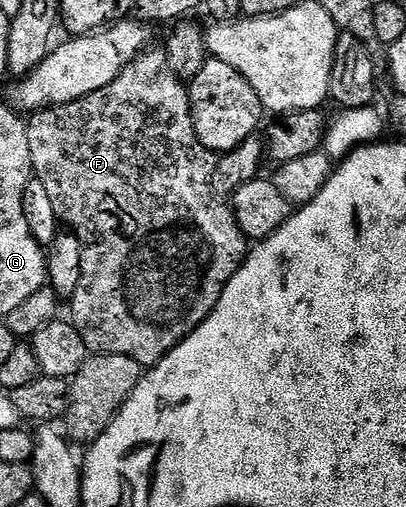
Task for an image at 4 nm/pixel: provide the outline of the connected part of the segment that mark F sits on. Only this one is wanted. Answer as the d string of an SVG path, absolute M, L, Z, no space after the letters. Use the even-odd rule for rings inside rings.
M148 48L132 59L121 71L121 75L117 75L117 79L109 83L109 87L101 87L101 91L85 95L73 103L52 105L49 109L32 112L27 121L29 155L34 176L41 183L45 183L46 189L49 190L53 211L57 211L60 222L74 233L75 238L83 245L81 283L69 298L69 320L92 354L125 355L144 367L157 364L215 310L221 299L221 291L225 291L229 279L233 279L235 272L242 267L249 252L249 238L243 234L237 223L235 213L231 209L231 198L243 186L244 181L254 181L260 176L259 168L262 167L263 161L265 162L265 146L258 136L245 139L241 147L228 153L212 153L200 143L191 118L191 94L188 86L171 70L166 52L162 48L155 48Z

